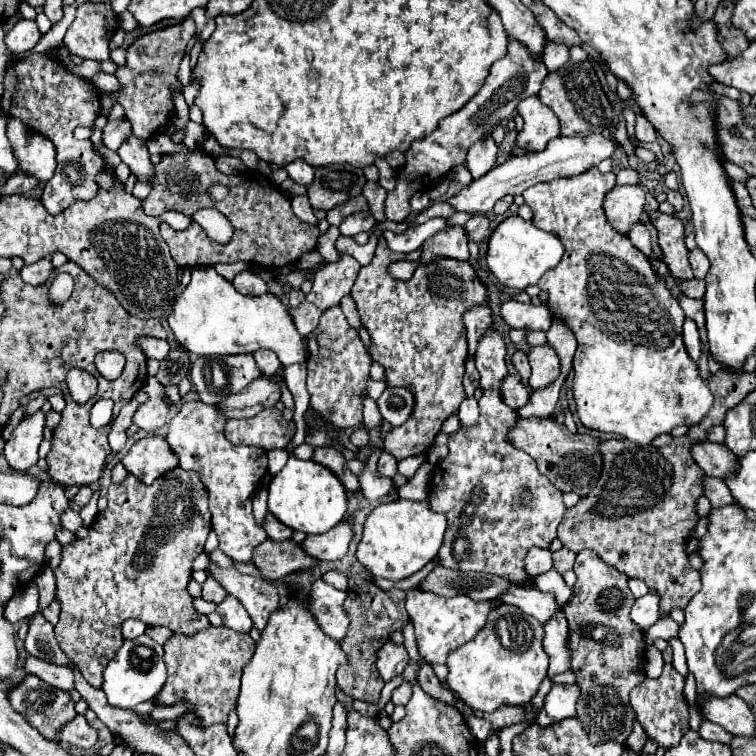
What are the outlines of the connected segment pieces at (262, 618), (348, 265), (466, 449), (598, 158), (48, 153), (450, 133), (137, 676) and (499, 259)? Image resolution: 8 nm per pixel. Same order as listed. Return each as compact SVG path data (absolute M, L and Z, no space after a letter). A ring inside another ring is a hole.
M209 565L207 571L219 579L229 595L241 601L259 631L267 625L269 615L281 607L281 595L275 583L265 577L251 577L239 573L237 569L219 569L215 565Z
M341 253L339 261L319 267L313 277L313 289L307 295L307 301L315 303L321 311L331 305L337 305L345 295L351 293L351 287L357 279L361 265L347 253Z
M497 331L483 335L475 353L481 373L483 397L479 399L481 419L477 427L461 427L449 441L449 455L435 465L429 505L447 517L445 541L439 549L439 563L457 571L483 571L505 575L513 581L527 581L523 557L531 547L549 547L565 515L563 493L537 469L535 459L509 441L519 413L501 395L501 383L509 375L505 365L505 341Z
M591 135L591 137L557 137L547 145L547 149L537 153L527 153L525 157L513 157L505 161L499 167L493 167L487 175L481 179L471 181L469 187L465 187L457 197L449 199L449 203L457 211L469 211L469 213L491 213L493 205L505 197L505 195L521 195L527 187L533 187L541 181L551 181L557 177L573 177L583 171L587 171L593 165L599 165L603 159L613 155L613 141L605 139L603 135Z
M9 119L9 141L15 149L15 159L19 163L19 171L33 175L39 183L47 183L55 171L55 145L31 131L19 119Z
M509 39L507 55L501 57L499 61L495 61L487 81L475 93L475 97L463 109L459 109L451 117L445 117L439 123L439 129L435 133L431 133L431 137L423 137L423 139L415 141L413 147L405 153L407 165L397 177L397 187L387 193L387 201L385 201L387 219L405 221L411 215L409 197L413 193L409 193L409 187L411 187L409 183L415 183L417 187L429 185L433 179L441 179L445 173L449 173L457 165L463 165L469 145L473 141L481 139L483 135L487 135L487 129L493 129L497 123L501 123L505 117L509 117L515 111L515 107L519 105L519 101L527 99L531 95L537 95L547 74L548 70L543 59L535 57L521 41Z
M141 635L137 639L125 641L123 647L115 653L113 661L109 661L103 673L103 691L111 705L131 709L143 701L155 699L163 689L165 681L167 681L167 667L163 663L163 647L153 639L149 639L147 635Z
M511 215L505 221L501 221L491 235L487 251L487 267L503 285L513 289L525 289L529 285L537 285L543 273L553 269L563 259L563 255L565 247L557 233L543 231L535 227L531 221L523 221L519 215Z

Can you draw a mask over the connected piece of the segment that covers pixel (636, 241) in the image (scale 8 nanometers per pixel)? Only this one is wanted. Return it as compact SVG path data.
M635 223L633 227L631 227L631 233L629 233L629 239L631 239L631 243L641 251L641 253L645 253L647 257L651 257L653 255L653 247L651 247L651 233L649 233L649 229L645 227L645 223Z

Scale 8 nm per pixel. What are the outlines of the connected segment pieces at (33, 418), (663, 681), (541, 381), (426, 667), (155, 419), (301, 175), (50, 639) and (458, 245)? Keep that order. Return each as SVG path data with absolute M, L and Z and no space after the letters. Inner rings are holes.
M41 409L19 421L19 425L13 429L13 435L5 443L5 457L13 469L27 471L37 463L37 451L39 443L43 441L43 429L45 413Z
M665 663L661 677L645 679L631 691L631 707L647 737L665 749L675 747L689 729L689 705L683 695L683 675L677 673L671 663Z
M549 345L533 347L529 351L529 363L533 369L533 373L529 377L529 385L533 391L545 389L547 385L551 385L561 375L559 355Z
M421 661L421 665L419 665L419 671L417 671L417 683L419 683L421 689L427 691L431 697L443 699L443 703L449 703L449 705L455 703L455 695L453 695L449 689L445 689L445 687L441 685L441 681L437 679L433 667L431 667L429 663L425 663L425 661Z
M149 377L145 381L143 391L147 391L149 399L147 399L147 403L139 405L139 409L135 411L133 423L147 433L155 433L157 429L161 429L167 423L171 403L167 401L165 387L159 381L155 381L155 377Z
M293 161L293 163L287 165L285 169L287 169L289 177L291 177L295 183L305 185L305 187L309 187L311 181L315 179L315 169L313 169L311 165L307 165L305 161Z
M37 613L31 619L31 623L29 623L29 633L27 633L27 639L25 639L25 649L27 649L29 655L33 655L37 659L51 661L51 663L57 663L57 665L71 665L71 667L75 667L65 657L65 653L59 649L57 639L53 635L53 625L41 613Z
M451 227L447 231L439 231L429 241L423 243L423 261L433 261L435 257L451 257L459 261L469 259L469 245L463 227Z

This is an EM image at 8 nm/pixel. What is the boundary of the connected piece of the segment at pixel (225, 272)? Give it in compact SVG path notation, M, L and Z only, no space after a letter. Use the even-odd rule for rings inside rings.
M242 261L236 263L219 263L219 265L215 265L215 271L217 271L219 275L223 275L225 279L229 279L229 281L246 269L246 263Z

